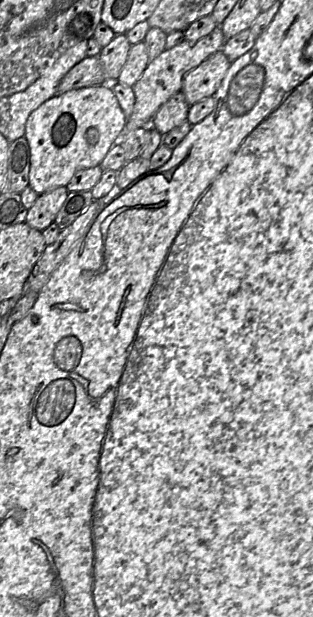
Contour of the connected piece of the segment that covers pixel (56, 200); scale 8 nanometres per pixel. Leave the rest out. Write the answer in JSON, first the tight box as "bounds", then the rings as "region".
{"bounds":[25,186,68,231],"region":[[[61,186],[39,195],[34,205],[28,209],[25,223],[39,231],[46,229],[54,222],[68,193],[66,186]]]}

